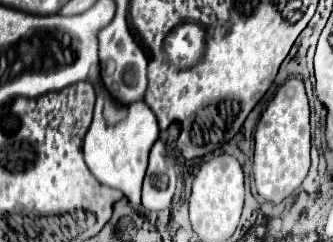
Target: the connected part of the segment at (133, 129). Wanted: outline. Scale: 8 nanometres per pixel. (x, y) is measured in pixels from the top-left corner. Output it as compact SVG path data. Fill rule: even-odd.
M99 90L93 111L93 119L84 137L83 155L90 173L106 187L114 187L136 207L140 205L140 187L148 165L148 153L158 139L158 121L144 101L136 101L128 107L127 117L107 92Z

